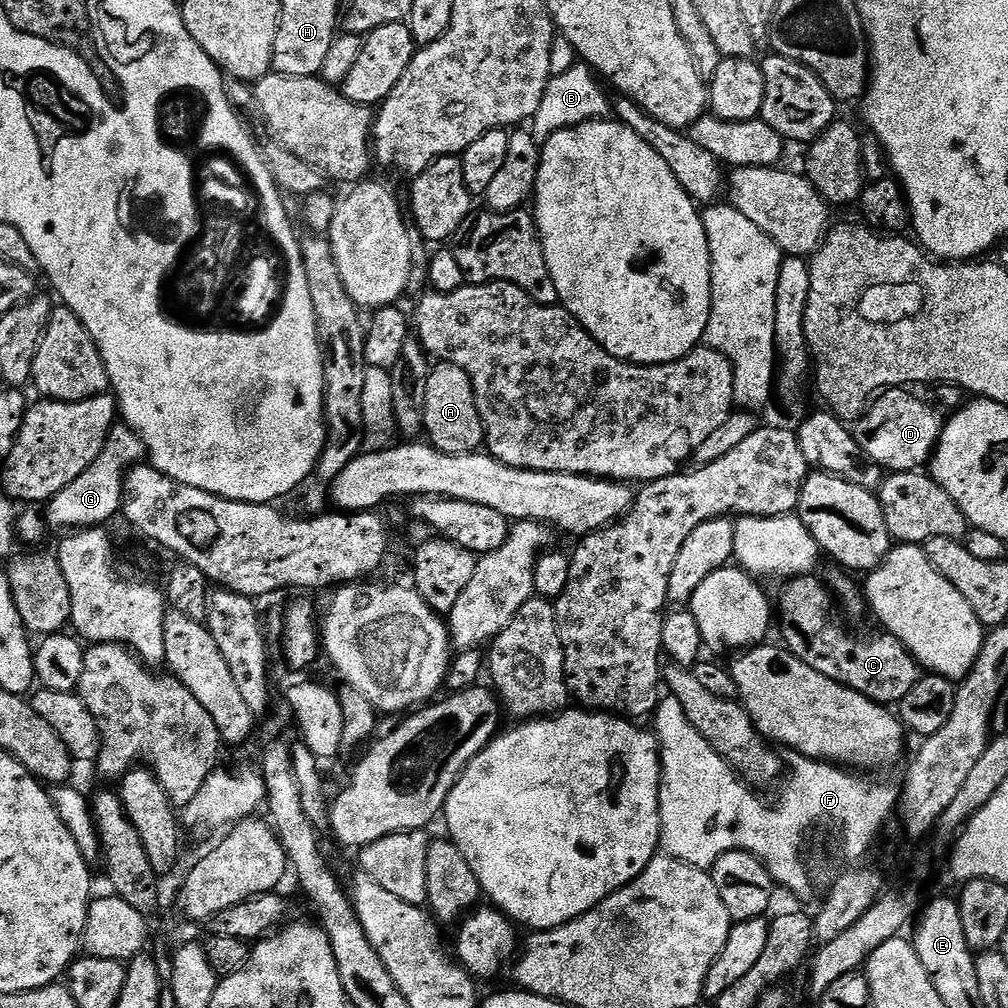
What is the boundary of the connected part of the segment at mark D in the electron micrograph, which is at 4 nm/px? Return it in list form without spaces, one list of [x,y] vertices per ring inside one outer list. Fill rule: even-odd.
[[[907,387],[890,388],[869,403],[868,411],[855,421],[854,435],[861,453],[871,463],[880,465],[889,473],[914,472],[931,461],[940,431],[946,420],[939,416],[924,400],[915,396]]]

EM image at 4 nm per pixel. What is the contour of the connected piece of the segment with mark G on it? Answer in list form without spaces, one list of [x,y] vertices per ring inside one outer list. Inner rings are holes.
[[[123,422],[113,424],[98,458],[94,458],[94,462],[90,462],[90,466],[86,466],[86,470],[82,470],[82,474],[78,474],[78,478],[70,482],[70,486],[62,486],[62,490],[58,490],[58,494],[54,494],[52,499],[47,501],[47,527],[52,530],[98,528],[107,525],[109,523],[107,520],[112,520],[115,516],[119,517],[126,474],[133,466],[141,463],[145,456],[144,444],[140,436]]]

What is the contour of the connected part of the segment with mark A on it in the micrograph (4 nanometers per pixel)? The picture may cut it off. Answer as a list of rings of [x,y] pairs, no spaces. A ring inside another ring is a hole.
[[[440,362],[429,371],[424,381],[424,432],[427,443],[439,452],[464,456],[484,444],[484,427],[474,398],[474,386],[457,364]]]

